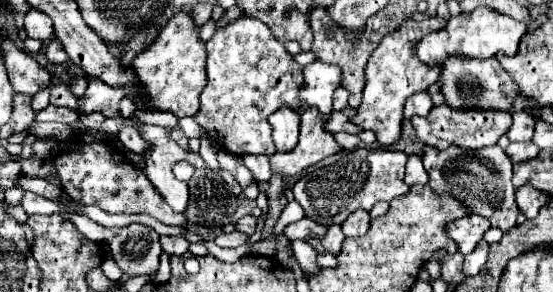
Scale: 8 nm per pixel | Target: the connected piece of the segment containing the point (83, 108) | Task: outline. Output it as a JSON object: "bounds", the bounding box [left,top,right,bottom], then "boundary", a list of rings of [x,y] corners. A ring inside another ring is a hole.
{"bounds":[76,79,124,119],"boundary":[[[90,79],[88,89],[86,89],[84,97],[80,99],[76,113],[78,113],[78,117],[102,113],[108,119],[122,119],[122,115],[118,111],[122,97],[124,97],[122,89],[112,89],[106,83],[102,83],[100,79]]]}

